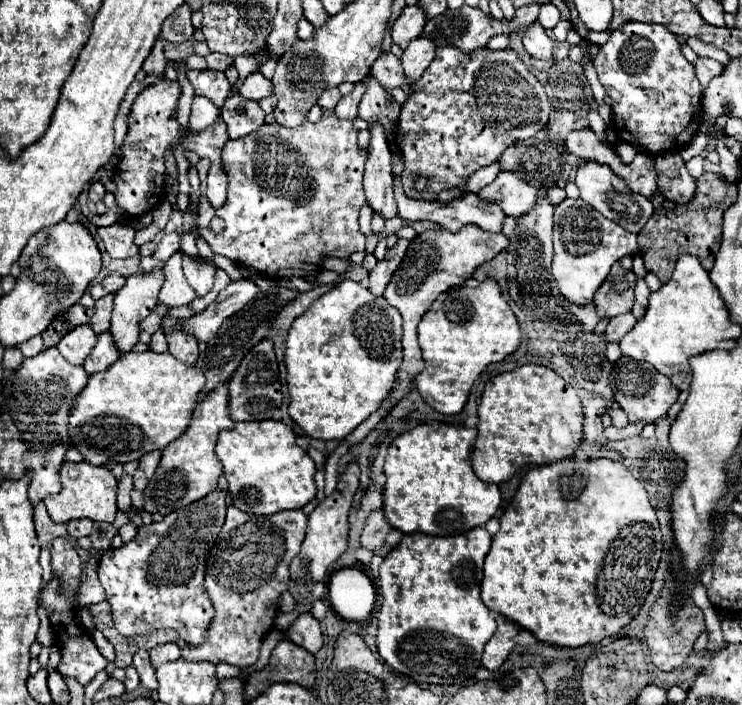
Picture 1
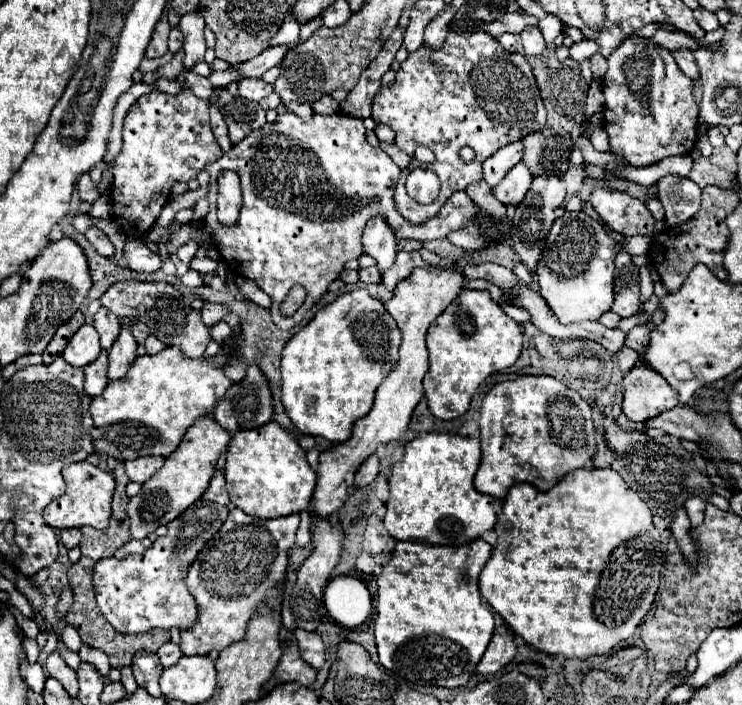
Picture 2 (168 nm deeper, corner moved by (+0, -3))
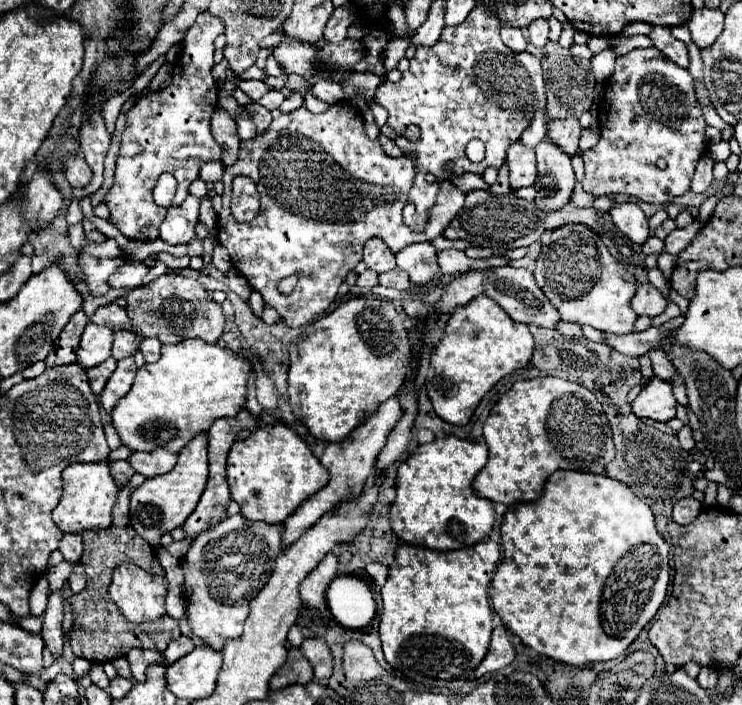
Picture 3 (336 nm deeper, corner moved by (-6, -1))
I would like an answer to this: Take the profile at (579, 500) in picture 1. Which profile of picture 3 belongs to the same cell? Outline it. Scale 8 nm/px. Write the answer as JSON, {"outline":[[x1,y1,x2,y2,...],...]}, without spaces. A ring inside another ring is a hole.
{"outline":[[582,471,552,473,550,479,546,481,546,489,540,499,528,501,528,503,514,503,508,507,508,511,504,513,500,533,502,533,502,545,504,545,504,559,498,565,496,575,492,579,490,603,496,609,496,613,502,617,502,621,508,625,508,629,514,635,518,635,524,645,532,647,540,655,552,657,552,659,568,663,568,665,588,665,588,663,596,663,596,661,616,659,638,637,638,633,656,615,656,611,660,609,660,605,666,599,666,591,668,591,668,583,670,583,670,565,668,565,670,547,656,529,652,509,644,501,640,501,628,485,620,485,620,481,616,481,608,475,594,475,594,473,582,473]]}

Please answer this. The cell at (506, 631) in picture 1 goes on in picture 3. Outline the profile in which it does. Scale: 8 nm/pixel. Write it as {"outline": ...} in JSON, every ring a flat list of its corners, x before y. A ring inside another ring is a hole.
{"outline":[[496,627,494,633,492,633,490,649,488,649,486,657,482,659,482,663,476,667,474,675,482,677,484,673,508,667,514,661,514,657,516,657,516,651,508,641,508,629,506,627]]}

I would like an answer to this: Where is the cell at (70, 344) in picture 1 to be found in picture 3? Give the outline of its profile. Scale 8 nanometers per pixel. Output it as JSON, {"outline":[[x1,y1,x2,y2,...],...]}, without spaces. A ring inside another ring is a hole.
{"outline":[[88,323,78,347,78,363,84,365,86,369,96,367,110,357,110,347,112,347,112,329,106,325]]}

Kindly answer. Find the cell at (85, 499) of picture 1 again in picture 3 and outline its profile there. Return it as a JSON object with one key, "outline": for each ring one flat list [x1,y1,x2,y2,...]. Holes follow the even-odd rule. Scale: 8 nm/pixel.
{"outline":[[74,463,62,471,64,493,52,509,54,523,64,533,82,533,86,529,108,529,112,525,112,507,118,499,118,487,110,475,108,463]]}

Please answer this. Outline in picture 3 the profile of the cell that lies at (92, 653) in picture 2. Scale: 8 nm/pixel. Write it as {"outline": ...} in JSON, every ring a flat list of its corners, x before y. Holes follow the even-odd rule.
{"outline":[[92,663,90,679,92,679,92,683,94,683,94,685,100,685,102,689,108,689,108,685,110,685,110,681,108,681,108,677,106,677,106,673,104,673,102,663]]}

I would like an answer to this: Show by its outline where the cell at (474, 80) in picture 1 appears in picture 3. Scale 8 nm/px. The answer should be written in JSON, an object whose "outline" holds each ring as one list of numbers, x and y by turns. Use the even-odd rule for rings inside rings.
{"outline":[[476,5,466,21,462,21,456,27,446,27,442,31,442,37,432,47,418,47,416,55,410,59,408,71,402,73,402,79,398,83,382,81,376,89,374,101,382,105,388,111,388,127,396,131,396,145,410,157,416,165,416,177,414,185,410,189,408,201,404,205,404,225,410,227,410,231,424,231,428,223,428,215,432,205,438,197,438,185,440,181,450,181,454,177,462,177,464,173,476,173,482,175,486,167,500,169,506,159,506,151,512,143,516,143,522,135,522,131,530,125,532,117,546,109,546,91,544,91,544,77,542,77,542,65,540,59,536,59,530,53,516,53,508,49,500,39,500,23,488,13,484,5],[416,123,422,129,420,141,412,143,404,137,404,129],[472,139,480,139,486,145,486,157,482,163,472,163,466,157,466,145],[452,159,454,167,448,175,444,171,444,163],[432,173,436,177,434,183,426,183,424,175]]}

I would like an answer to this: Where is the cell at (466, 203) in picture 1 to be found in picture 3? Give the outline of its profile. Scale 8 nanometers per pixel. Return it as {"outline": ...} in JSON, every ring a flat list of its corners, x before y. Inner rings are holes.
{"outline":[[334,103,334,105,330,105,330,109,326,109,326,111,320,113,320,115,310,113,306,107,300,107,300,109,292,111,292,113,282,113,278,119,274,119,274,121,270,123,270,129,268,129,264,135,250,139,248,145,250,145,252,149,240,147,240,157,238,157,238,161,236,161,234,165,230,165,230,167,224,167,224,177,222,177,224,195,222,195,222,209,220,209,220,213,218,213,218,241,228,249,230,257,232,257,234,269,238,269,238,271,248,279,248,283,252,285,252,289,256,289,256,291,260,291,260,293,264,295,264,303,270,305,270,307,274,307,274,309,278,311,278,315,282,317,282,321,284,321,288,327,304,327,304,325,308,325,310,321,314,321,316,317,320,317,320,315,330,307,330,303,336,299,338,287,344,283,348,271,352,271,352,269,360,263,360,259,362,259,362,247,364,247,364,243,366,243,368,237,382,237,382,239,386,241,386,245,388,245,394,253,398,253,400,249,404,249,404,247,408,247,408,245,412,245,412,243,432,241,434,237,442,235,444,229,450,225,450,221,456,217,456,213,464,207,466,193,464,193,462,189,458,189,456,185,452,185,450,181,446,181,446,185,442,185,442,189,440,189,440,197,438,197,438,201,436,201,436,205,434,205,434,209,432,209,432,213,430,213,430,221,428,221,426,229,424,229,422,233,412,233,412,231,404,225,404,221,402,221,402,207,404,207,404,203,406,203,406,199,408,199,408,191,410,191,410,187,412,187,412,183,414,183,416,167,412,165,412,161,408,161,408,157,394,159,394,157,386,155,378,141,368,139,368,135,366,135,366,131,364,131,364,119,362,119,360,111,352,109,350,103],[236,175,246,175,246,177,250,177,250,179,258,185,258,191,260,191,260,211,258,211,258,215,256,215,250,223,236,223,236,219,234,219,232,213,230,213,230,189,232,189,232,179,234,179],[294,273,300,275,300,277,298,277,298,285,294,287,294,291,292,291,290,295,280,293,280,291,278,291,278,281,284,279,284,277,288,277,288,275,294,275]]}

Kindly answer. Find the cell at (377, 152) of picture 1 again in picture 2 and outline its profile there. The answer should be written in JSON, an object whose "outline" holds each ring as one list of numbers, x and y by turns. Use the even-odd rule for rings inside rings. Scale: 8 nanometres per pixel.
{"outline":[[372,217,362,235,362,251,376,259,376,267,386,271,394,265,396,239,382,217]]}

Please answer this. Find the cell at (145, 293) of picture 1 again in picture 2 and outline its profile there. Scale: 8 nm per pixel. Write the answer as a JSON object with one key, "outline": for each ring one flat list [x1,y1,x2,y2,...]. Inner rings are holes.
{"outline":[[122,323,122,331,114,343,114,347,108,353,110,365,108,365,108,381,118,381,122,379,128,369,132,367,136,359,136,341,130,333,130,327]]}

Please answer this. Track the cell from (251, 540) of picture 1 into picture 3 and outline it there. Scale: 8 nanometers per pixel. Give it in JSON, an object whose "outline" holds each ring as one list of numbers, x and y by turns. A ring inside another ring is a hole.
{"outline":[[236,513,232,517,226,517,214,529,200,533,192,541,190,551,182,559,182,571,184,571,184,579,186,579,186,585,184,585,184,597,186,597,186,605,188,605,186,621,188,621,194,637,202,637,208,641,208,645,214,651,222,651,222,647,228,639,242,635,242,625,248,617,248,605,260,593,260,589,268,583,268,579,274,571,274,565,276,565,276,557,282,551,282,533,284,533,282,523,270,525,264,521,250,521,242,513]]}

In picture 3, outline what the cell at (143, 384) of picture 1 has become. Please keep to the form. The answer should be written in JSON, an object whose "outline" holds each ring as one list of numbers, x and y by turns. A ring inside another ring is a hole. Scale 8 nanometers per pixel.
{"outline":[[188,339,174,345,162,345,162,357,156,363,144,363,132,389,112,409,112,425,120,437,120,443,132,451,154,451,158,447,178,453,196,433,208,431,218,417,234,417,246,403,246,381,250,363,220,345,208,345,200,339]]}

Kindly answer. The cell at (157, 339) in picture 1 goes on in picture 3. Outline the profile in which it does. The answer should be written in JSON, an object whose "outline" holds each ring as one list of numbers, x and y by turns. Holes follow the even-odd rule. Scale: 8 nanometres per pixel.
{"outline":[[148,337,148,339,144,339,140,343,140,349,144,353,146,363,152,363,152,361,158,361,160,359,160,347,162,347,162,343,156,341,156,337]]}

